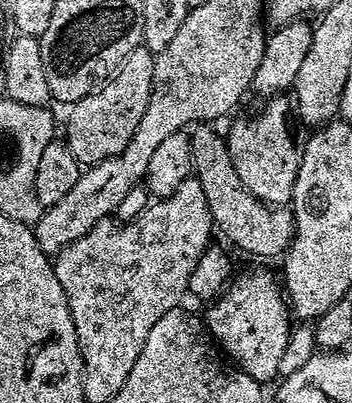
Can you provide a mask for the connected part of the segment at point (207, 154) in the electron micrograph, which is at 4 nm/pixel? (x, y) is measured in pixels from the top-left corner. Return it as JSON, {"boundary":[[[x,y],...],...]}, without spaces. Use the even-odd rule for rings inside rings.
{"boundary":[[[198,125],[190,135],[194,150],[194,171],[204,189],[210,216],[214,218],[215,228],[234,247],[247,251],[250,255],[263,255],[270,259],[273,255],[285,256],[289,252],[296,234],[294,212],[282,205],[271,205],[260,201],[236,177],[232,157],[226,148],[226,140],[213,131],[213,126]]]}

